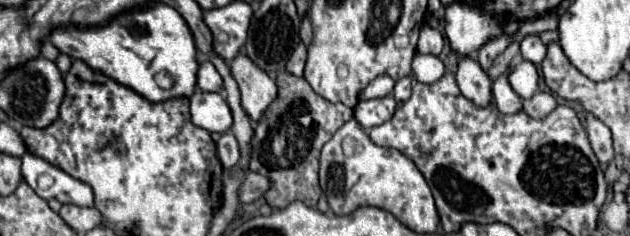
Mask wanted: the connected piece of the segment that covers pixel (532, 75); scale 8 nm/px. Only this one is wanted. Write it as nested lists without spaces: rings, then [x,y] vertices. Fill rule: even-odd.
[[[521,62],[515,66],[515,70],[509,74],[509,84],[511,88],[521,96],[521,98],[531,98],[537,92],[539,86],[539,74],[537,68],[529,62]]]

